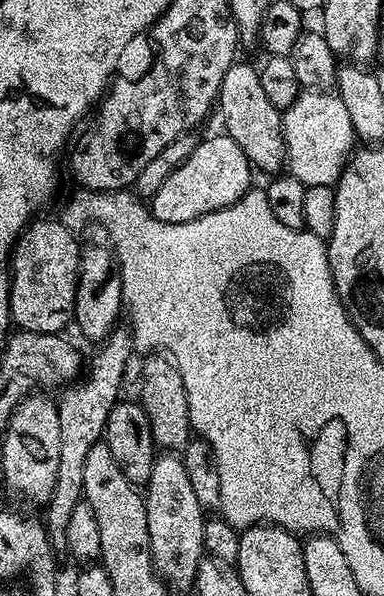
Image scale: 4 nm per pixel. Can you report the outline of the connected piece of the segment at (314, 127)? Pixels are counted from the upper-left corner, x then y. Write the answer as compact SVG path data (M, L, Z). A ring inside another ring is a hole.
M319 89L300 92L292 107L284 110L282 125L288 172L306 185L306 188L334 186L344 173L357 141L356 133L351 127L351 117L340 97Z

